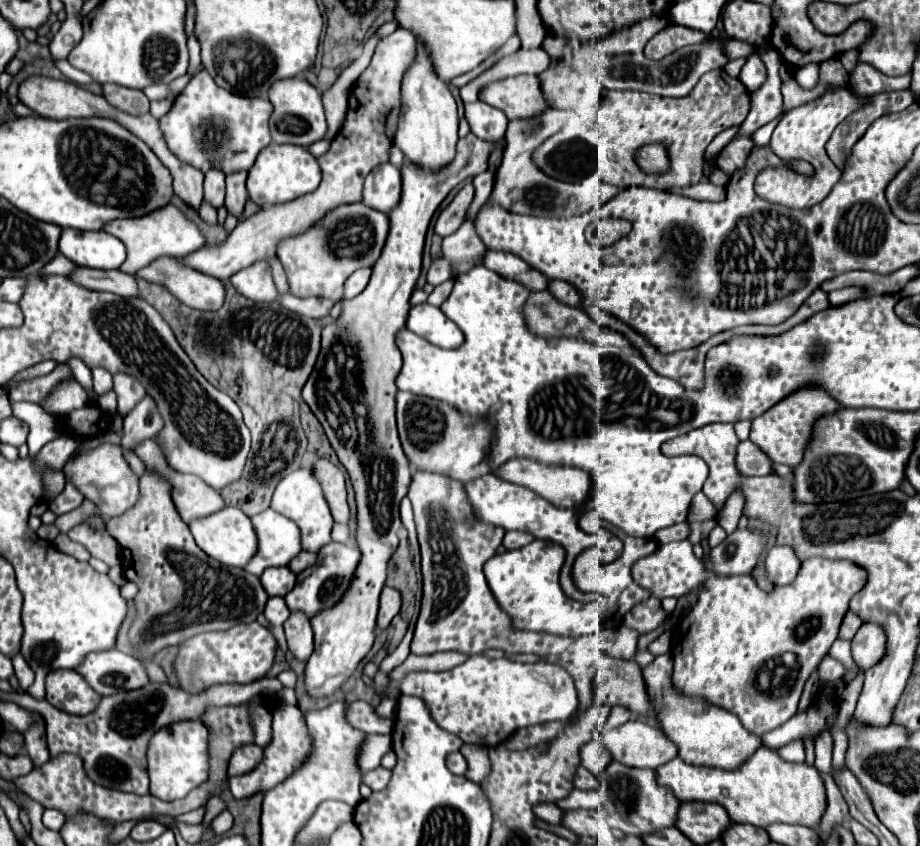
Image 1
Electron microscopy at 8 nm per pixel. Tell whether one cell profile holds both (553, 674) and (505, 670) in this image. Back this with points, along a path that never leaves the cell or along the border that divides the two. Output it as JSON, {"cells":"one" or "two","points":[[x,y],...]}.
{"cells":"one","points":[[529,668]]}

